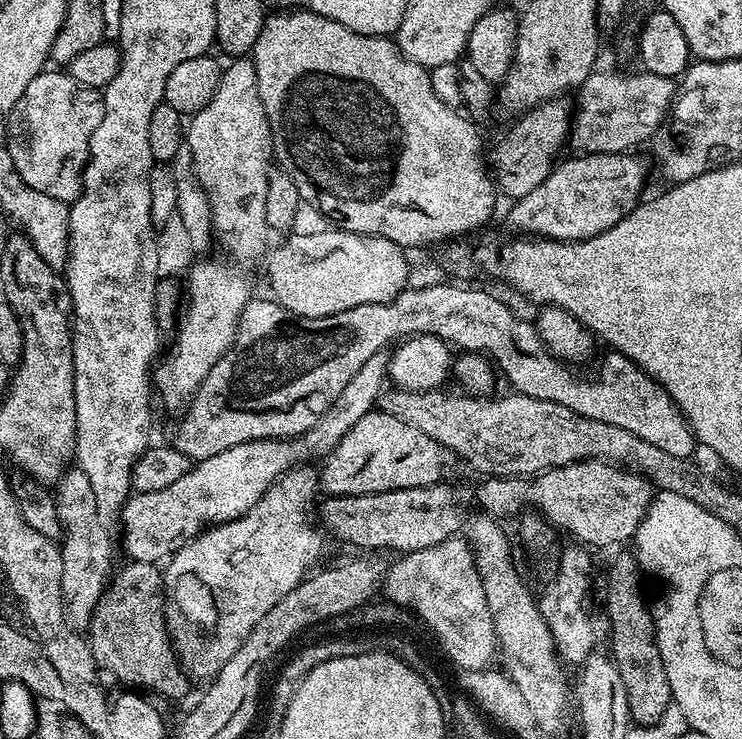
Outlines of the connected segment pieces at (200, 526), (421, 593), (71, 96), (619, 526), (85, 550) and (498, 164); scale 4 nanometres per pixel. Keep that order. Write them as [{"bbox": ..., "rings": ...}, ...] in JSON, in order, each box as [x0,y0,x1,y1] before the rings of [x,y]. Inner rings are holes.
[{"bbox":[118,351,390,564],"rings":[[[387,351],[368,358],[362,370],[350,378],[346,390],[334,398],[334,406],[330,406],[330,410],[326,410],[326,414],[322,414],[316,425],[303,436],[247,440],[238,446],[230,446],[230,450],[222,450],[222,454],[195,461],[178,482],[163,490],[136,492],[129,496],[120,510],[118,521],[118,528],[124,531],[127,559],[147,564],[167,561],[173,552],[189,544],[205,528],[242,518],[264,497],[272,483],[285,476],[291,468],[307,465],[315,456],[327,456],[358,418],[377,407],[377,400],[390,380],[389,363]]]},{"bbox":[382,538,498,668],"rings":[[[453,538],[438,542],[426,550],[405,552],[399,557],[396,565],[384,573],[382,592],[391,603],[403,610],[413,608],[428,623],[428,628],[437,636],[440,645],[447,645],[448,652],[459,660],[460,664],[476,668],[477,665],[489,667],[498,652],[496,631],[490,618],[490,606],[486,606],[486,590],[482,590],[482,578],[478,574],[476,558],[472,555],[472,546],[464,538]]]},{"bbox":[6,70,104,205],"rings":[[[45,70],[38,73],[34,78],[34,82],[30,82],[30,86],[26,86],[26,94],[22,94],[22,98],[18,98],[18,102],[12,108],[6,117],[8,123],[8,141],[6,147],[10,158],[14,162],[16,172],[22,178],[22,182],[26,182],[26,186],[30,186],[34,190],[42,190],[42,194],[50,194],[50,198],[58,198],[63,204],[71,205],[72,201],[80,197],[80,190],[84,187],[84,165],[88,162],[88,143],[94,134],[94,130],[98,130],[98,122],[102,122],[102,114],[104,113],[104,98],[97,89],[87,88],[78,82],[74,82],[74,78],[69,76],[67,71],[56,70],[60,72],[51,72]]]},{"bbox":[476,459,654,549],"rings":[[[598,459],[546,469],[539,475],[527,478],[493,476],[483,482],[485,484],[476,492],[476,500],[484,507],[481,509],[487,515],[493,518],[519,517],[525,511],[524,507],[539,510],[550,521],[553,529],[560,531],[561,528],[562,531],[577,536],[581,545],[593,549],[608,548],[623,540],[631,541],[654,499],[653,484],[646,477],[629,471],[619,463]]]},{"bbox":[54,466,112,630],"rings":[[[70,466],[54,486],[56,509],[60,525],[64,531],[59,545],[62,554],[62,598],[68,623],[77,630],[87,629],[92,621],[94,606],[103,594],[112,566],[112,542],[108,538],[109,529],[98,518],[98,505],[94,502],[94,490],[90,478],[82,474],[78,466]]]},{"bbox":[490,99,574,201],"rings":[[[566,99],[547,100],[528,109],[517,119],[520,121],[490,148],[490,168],[494,173],[494,183],[503,195],[505,192],[512,196],[513,201],[521,200],[534,190],[534,186],[542,186],[542,182],[546,182],[561,155],[560,147],[569,143],[574,104],[571,99]]]}]

